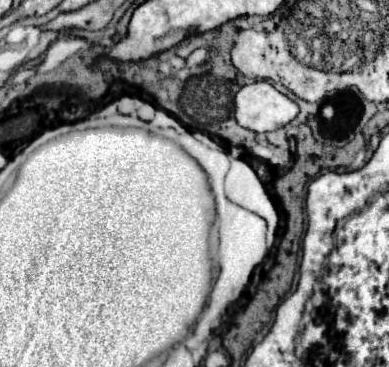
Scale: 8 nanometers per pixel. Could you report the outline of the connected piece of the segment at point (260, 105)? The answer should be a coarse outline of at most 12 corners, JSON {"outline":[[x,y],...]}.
{"outline":[[267,80],[235,96],[235,118],[253,132],[279,130],[299,106]]}

